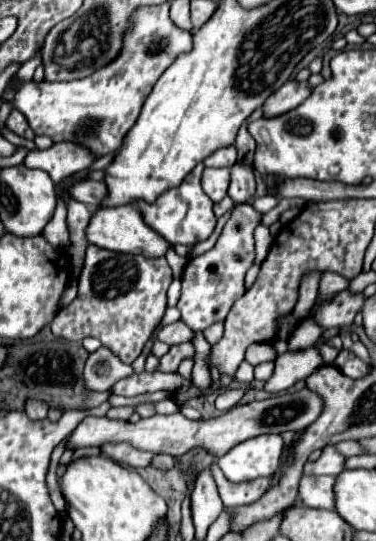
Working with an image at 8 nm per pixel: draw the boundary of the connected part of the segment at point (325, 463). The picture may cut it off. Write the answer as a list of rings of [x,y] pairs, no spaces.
[[[324,447],[322,449],[322,455],[316,463],[306,463],[304,465],[304,473],[306,475],[340,475],[340,471],[344,469],[344,463],[346,463],[346,457],[340,455],[336,451],[336,447]]]

